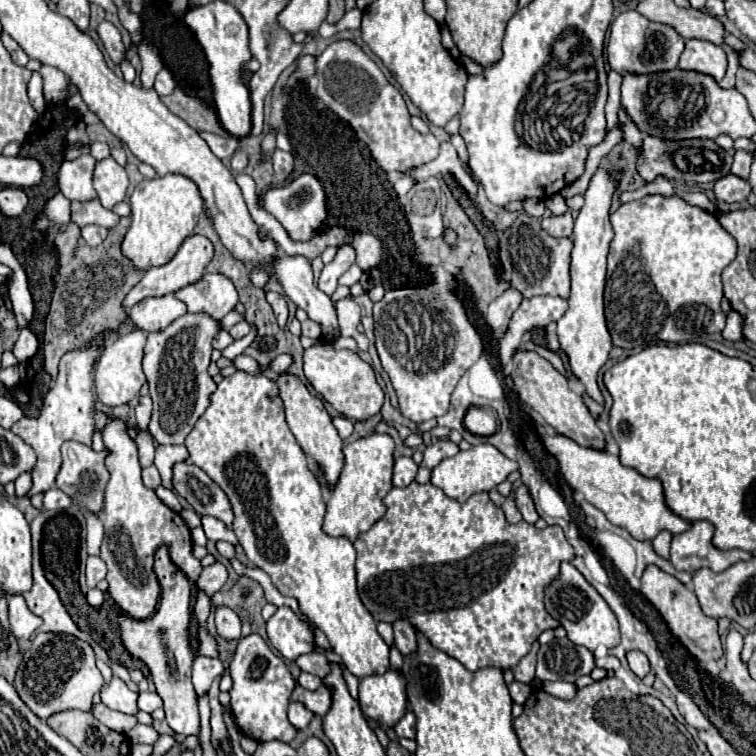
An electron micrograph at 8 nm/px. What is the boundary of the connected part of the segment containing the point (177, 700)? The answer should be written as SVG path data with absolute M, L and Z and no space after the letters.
M166 548L156 550L154 572L162 586L162 594L160 594L156 612L146 620L136 620L128 614L120 614L118 616L120 636L122 636L126 650L148 666L156 692L164 702L166 722L174 730L174 734L198 736L200 734L200 712L198 712L198 698L196 698L196 692L194 692L194 686L190 680L194 654L192 654L190 632L188 632L190 618L192 618L192 614L190 614L192 582L172 564Z

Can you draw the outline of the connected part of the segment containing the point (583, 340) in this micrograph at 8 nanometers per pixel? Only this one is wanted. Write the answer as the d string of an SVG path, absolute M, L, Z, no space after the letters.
M598 168L590 180L588 190L584 192L584 206L574 220L574 234L572 234L572 266L570 266L570 276L572 276L572 292L568 296L568 310L566 314L558 320L558 340L560 348L568 356L570 372L586 386L586 392L598 400L600 404L604 402L602 392L596 384L598 370L606 364L608 352L612 348L610 332L606 328L606 318L604 318L604 282L606 282L606 258L612 242L612 224L610 224L610 204L612 204L612 194L616 190L616 182L610 178L610 174L602 168Z

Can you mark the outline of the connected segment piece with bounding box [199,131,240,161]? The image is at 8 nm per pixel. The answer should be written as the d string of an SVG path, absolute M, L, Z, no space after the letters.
M199 132L200 136L208 143L212 152L222 161L230 159L240 145L240 140L233 137L220 137L209 132Z

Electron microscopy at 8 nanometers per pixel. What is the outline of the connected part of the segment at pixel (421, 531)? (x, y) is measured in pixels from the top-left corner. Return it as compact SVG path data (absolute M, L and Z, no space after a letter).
M412 482L410 486L404 486L404 488L392 488L388 496L384 498L384 504L386 504L386 514L370 530L362 532L354 540L354 548L358 552L358 558L356 558L358 592L360 592L360 600L364 602L368 612L374 616L374 620L382 620L388 624L394 624L400 618L408 620L436 650L458 660L470 672L488 668L488 666L514 668L518 660L530 652L532 642L538 640L538 636L544 630L556 628L560 624L544 608L544 590L548 588L548 584L552 584L552 580L556 580L556 576L560 576L560 564L574 560L574 548L568 544L560 526L548 526L544 530L538 530L524 520L520 524L508 524L504 518L504 510L498 508L488 498L486 492L478 492L476 496L470 496L466 502L460 504L458 500L452 500L450 496L446 496L442 488L436 488L432 484L418 484L418 482Z

